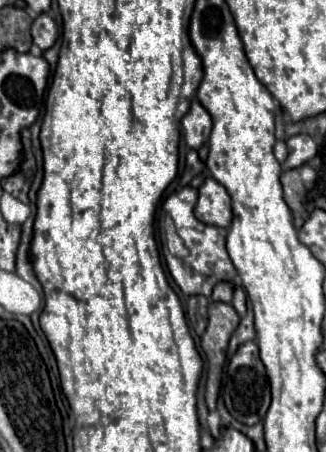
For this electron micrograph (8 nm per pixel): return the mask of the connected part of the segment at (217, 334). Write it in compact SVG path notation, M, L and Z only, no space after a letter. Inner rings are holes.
M209 303L209 325L201 337L201 347L207 355L207 405L209 411L215 411L219 381L221 381L221 369L225 363L225 349L229 345L231 333L239 325L239 315L235 309L227 303Z

